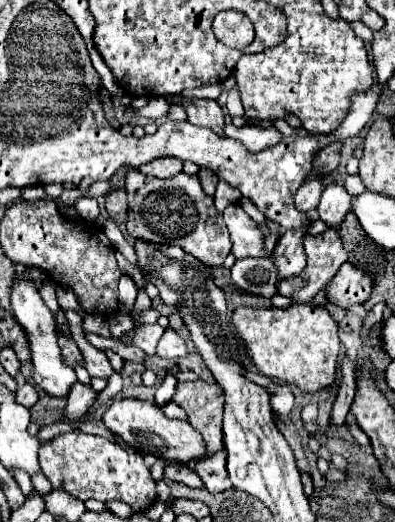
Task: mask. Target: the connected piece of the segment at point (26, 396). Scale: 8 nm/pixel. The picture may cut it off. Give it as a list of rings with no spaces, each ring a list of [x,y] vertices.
[[[24,384],[24,386],[20,386],[16,390],[16,398],[18,398],[18,402],[22,402],[24,406],[30,408],[38,400],[38,392],[36,392],[36,388],[32,384]]]

